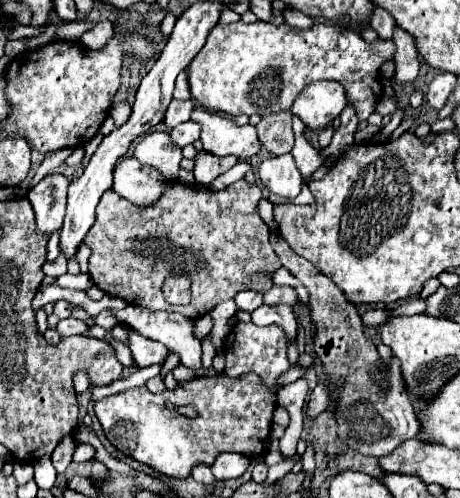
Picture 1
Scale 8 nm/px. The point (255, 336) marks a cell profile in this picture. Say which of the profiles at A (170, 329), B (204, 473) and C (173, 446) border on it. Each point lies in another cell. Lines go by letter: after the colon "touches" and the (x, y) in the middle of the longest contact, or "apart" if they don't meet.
A: apart
B: apart
C: touches (256, 374)

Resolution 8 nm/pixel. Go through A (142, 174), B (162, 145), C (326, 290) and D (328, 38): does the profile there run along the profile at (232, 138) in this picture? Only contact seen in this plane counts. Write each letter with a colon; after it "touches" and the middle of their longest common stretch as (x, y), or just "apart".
A: apart
B: apart
C: apart
D: touches (207, 109)

